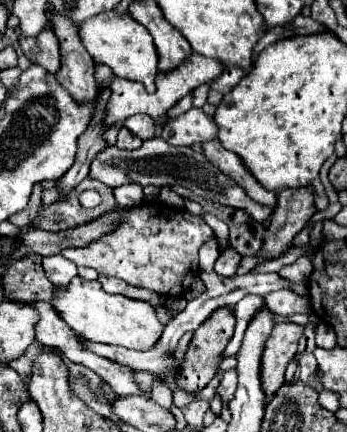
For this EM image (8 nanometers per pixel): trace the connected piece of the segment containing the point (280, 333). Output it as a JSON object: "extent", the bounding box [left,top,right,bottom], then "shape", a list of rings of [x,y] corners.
{"extent":[262,323,304,397],"shape":[[[278,323],[270,333],[262,355],[262,387],[266,387],[268,397],[284,385],[284,371],[298,351],[302,333],[304,325],[296,323]]]}

